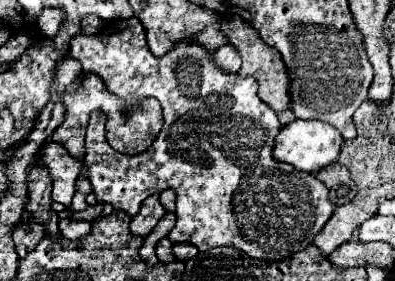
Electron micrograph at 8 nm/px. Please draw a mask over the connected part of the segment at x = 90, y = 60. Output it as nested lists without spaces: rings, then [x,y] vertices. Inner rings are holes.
[[[133,16],[133,18],[121,18],[121,20],[111,20],[109,26],[103,30],[103,32],[85,35],[77,34],[73,40],[71,40],[71,50],[69,50],[71,58],[79,60],[83,70],[91,70],[91,72],[97,74],[100,78],[103,78],[103,82],[119,96],[123,96],[123,100],[127,100],[127,104],[133,104],[137,98],[143,98],[143,96],[153,96],[159,100],[161,108],[163,108],[163,128],[161,132],[155,136],[153,144],[145,150],[145,152],[139,152],[135,156],[129,156],[129,154],[121,154],[117,150],[113,150],[107,140],[105,140],[105,116],[101,110],[93,110],[91,112],[91,120],[89,120],[89,126],[87,126],[87,138],[85,138],[85,160],[83,164],[89,168],[89,182],[93,184],[93,192],[97,196],[99,202],[107,202],[111,204],[115,210],[121,210],[129,216],[135,216],[139,212],[139,206],[141,202],[155,194],[155,192],[163,192],[169,188],[173,188],[177,192],[177,224],[173,226],[173,230],[167,234],[169,240],[177,240],[177,242],[191,242],[195,244],[201,252],[213,248],[213,246],[235,246],[235,248],[241,248],[243,252],[247,252],[249,256],[253,258],[263,258],[263,260],[281,260],[285,256],[291,256],[293,252],[299,252],[301,248],[307,248],[313,238],[317,236],[317,232],[323,228],[323,224],[329,220],[329,216],[333,214],[333,204],[329,202],[329,196],[327,196],[327,188],[325,184],[315,176],[315,174],[305,174],[305,172],[299,172],[295,170],[293,166],[289,164],[283,164],[283,162],[277,162],[273,158],[273,144],[275,144],[275,138],[281,130],[281,122],[277,118],[277,114],[257,96],[257,80],[251,78],[251,76],[241,76],[237,72],[225,72],[221,70],[215,62],[213,62],[213,56],[215,56],[215,50],[209,50],[205,48],[199,40],[191,40],[191,38],[183,38],[179,40],[167,54],[163,56],[153,56],[149,46],[147,46],[147,40],[145,40],[145,30],[143,26],[139,24],[139,20]],[[123,62],[131,62],[131,68],[135,70],[129,70],[125,68],[123,70]]]

